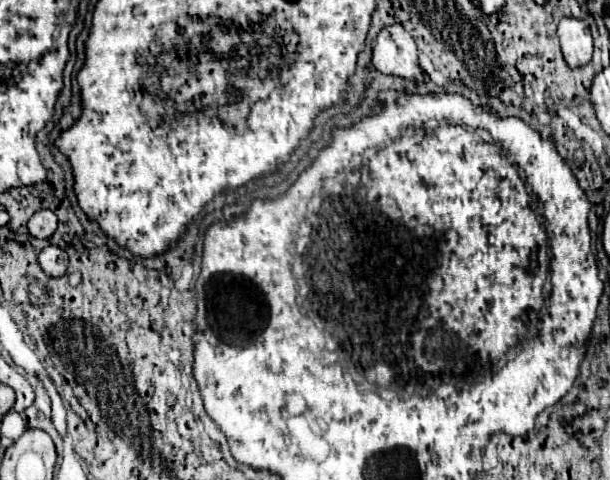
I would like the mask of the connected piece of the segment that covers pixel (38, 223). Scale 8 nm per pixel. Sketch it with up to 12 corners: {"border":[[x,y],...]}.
{"border":[[41,209],[29,219],[29,233],[49,239],[57,229],[57,215]]}

